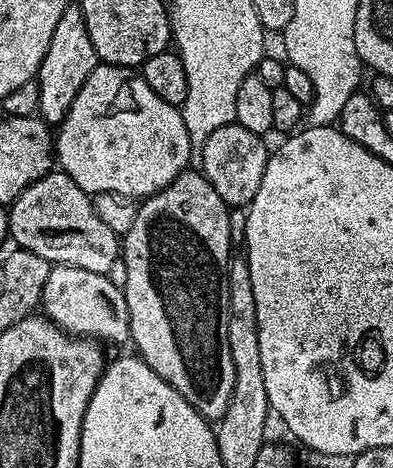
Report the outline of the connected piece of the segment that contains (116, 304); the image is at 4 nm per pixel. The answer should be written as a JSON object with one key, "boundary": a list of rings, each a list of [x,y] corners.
{"boundary":[[[71,265],[50,266],[47,285],[43,285],[40,310],[56,327],[74,337],[100,341],[102,344],[130,342],[129,310],[124,290],[112,283],[109,275],[91,273]]]}

